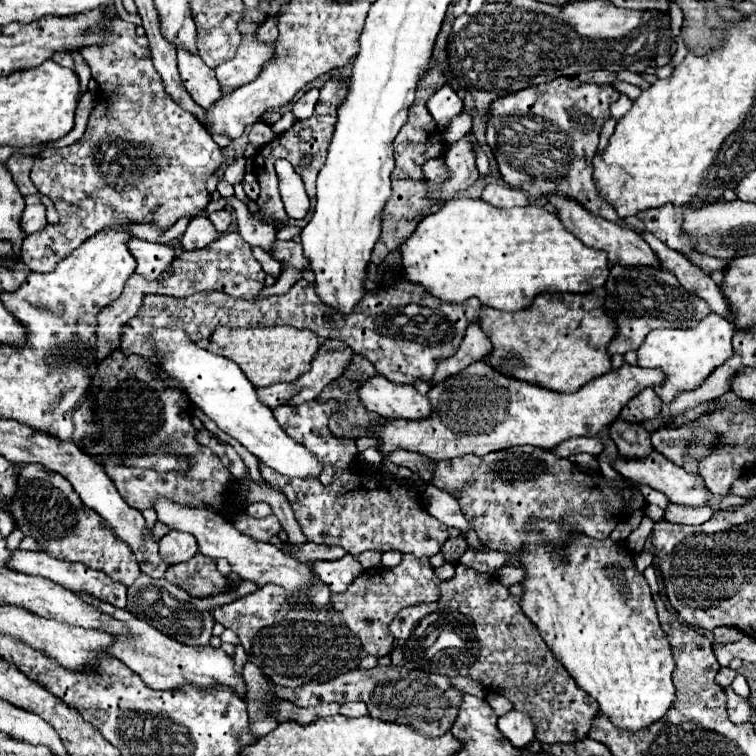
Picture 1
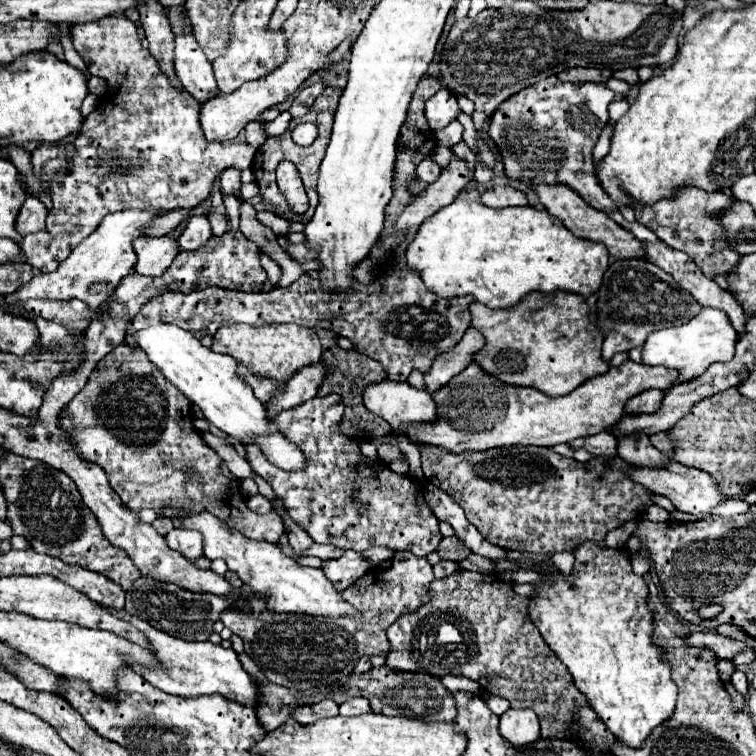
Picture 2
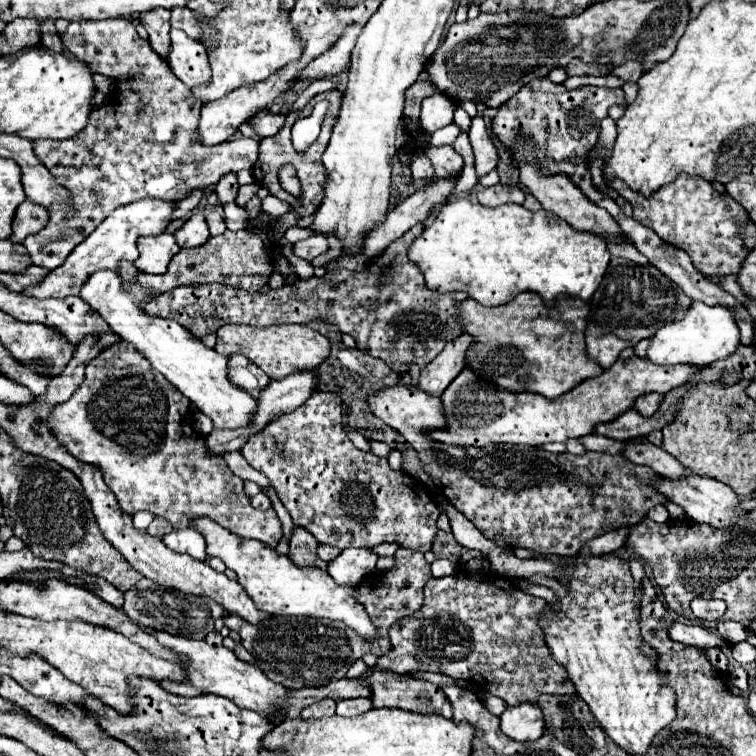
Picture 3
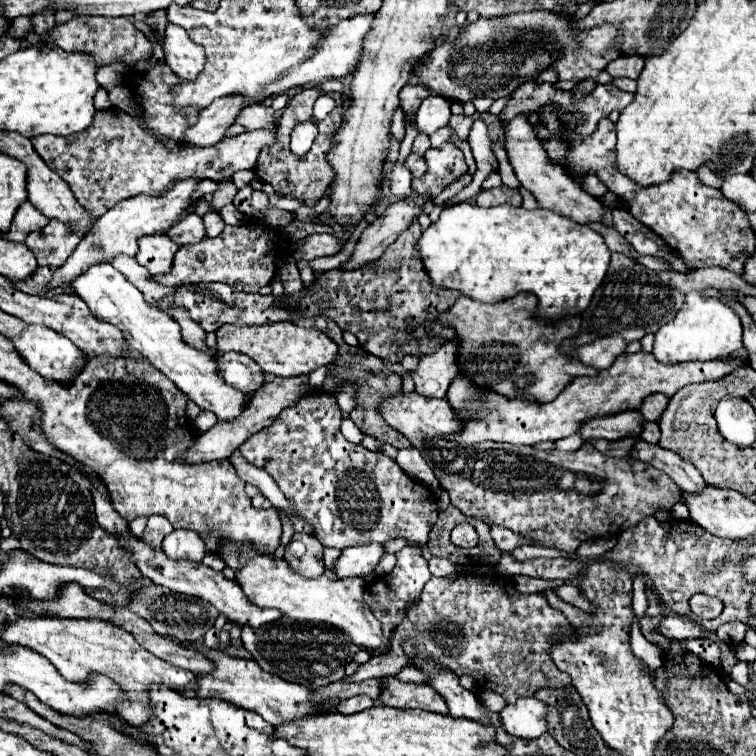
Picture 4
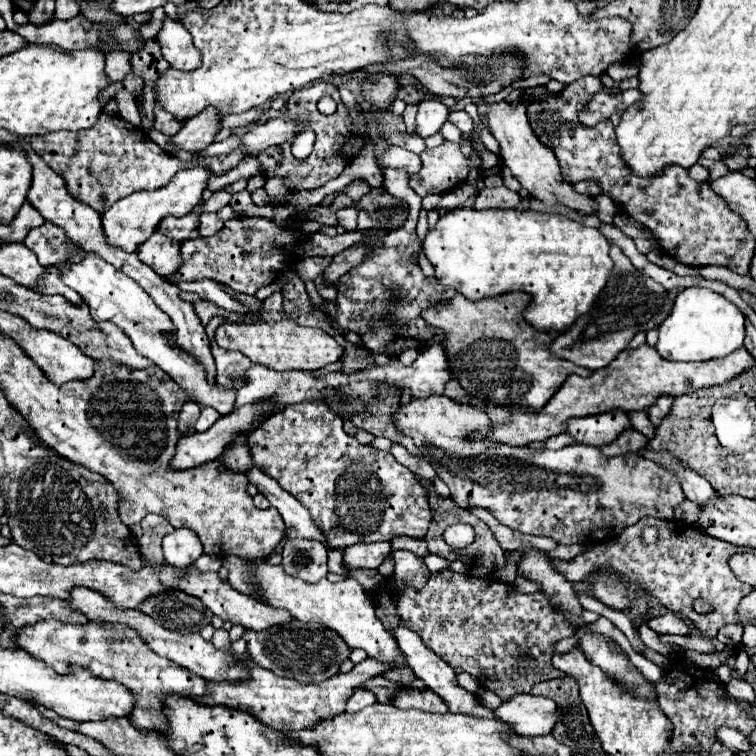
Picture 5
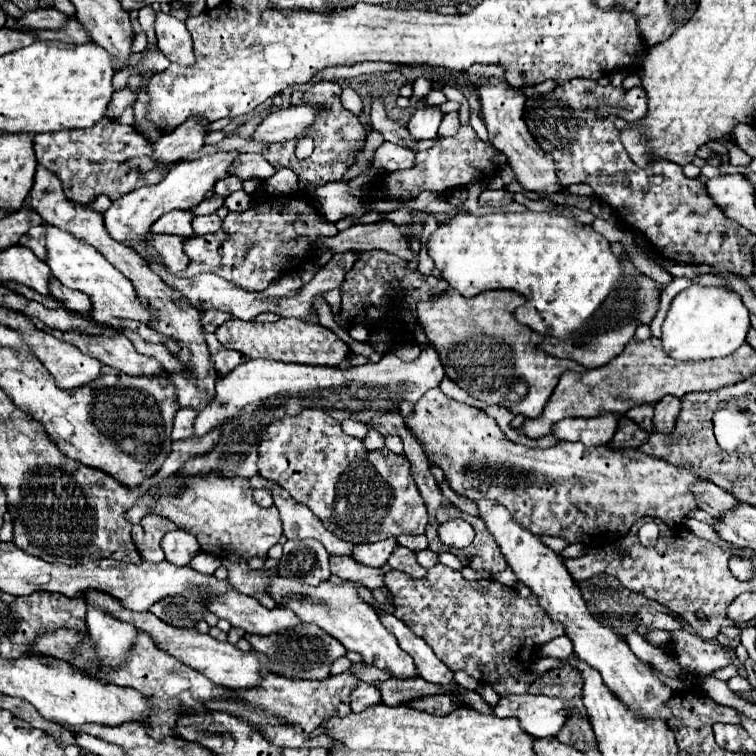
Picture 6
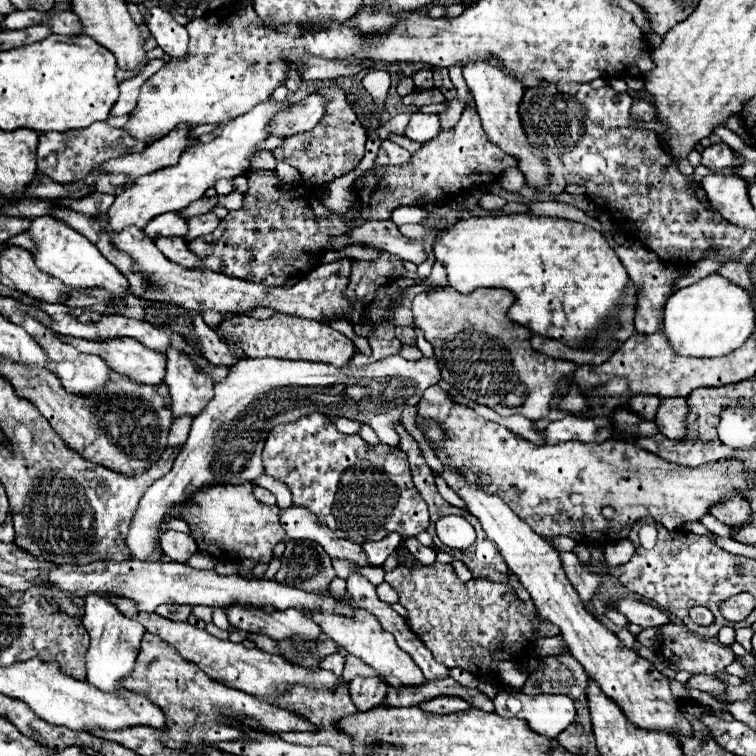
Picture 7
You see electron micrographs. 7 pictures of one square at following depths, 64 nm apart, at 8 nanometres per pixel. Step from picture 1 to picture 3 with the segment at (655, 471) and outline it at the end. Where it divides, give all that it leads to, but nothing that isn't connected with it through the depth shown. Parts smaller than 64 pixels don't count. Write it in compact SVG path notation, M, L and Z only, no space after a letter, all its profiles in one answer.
M690 472L686 478L680 478L680 480L662 478L662 480L656 484L656 490L658 490L660 494L668 496L668 500L670 500L670 502L678 504L678 506L680 506L680 508L686 512L686 516L688 516L688 518L692 518L692 520L696 520L696 522L706 522L706 524L712 524L714 528L728 528L728 526L734 522L736 526L742 526L742 528L744 528L744 522L740 520L740 516L742 516L742 514L746 514L746 512L736 510L738 496L732 492L732 488L728 488L726 484L722 484L722 482L714 480L714 478L702 476L702 474L698 474L698 472Z

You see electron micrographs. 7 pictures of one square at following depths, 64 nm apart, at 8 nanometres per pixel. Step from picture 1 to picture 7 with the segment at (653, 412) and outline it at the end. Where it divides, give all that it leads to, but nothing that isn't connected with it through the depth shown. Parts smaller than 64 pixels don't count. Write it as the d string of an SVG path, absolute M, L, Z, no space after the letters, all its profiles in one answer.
M662 398L656 412L656 424L660 432L670 440L684 440L686 412L686 398Z

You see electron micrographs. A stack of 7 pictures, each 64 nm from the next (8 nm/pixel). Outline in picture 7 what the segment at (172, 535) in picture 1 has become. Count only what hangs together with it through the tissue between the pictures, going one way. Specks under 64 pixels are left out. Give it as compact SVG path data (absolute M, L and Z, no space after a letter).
M168 530L160 536L160 548L164 550L164 554L170 560L176 560L176 562L182 562L182 564L188 562L188 558L192 554L196 554L196 550L198 550L196 540L190 534L174 532L174 530Z

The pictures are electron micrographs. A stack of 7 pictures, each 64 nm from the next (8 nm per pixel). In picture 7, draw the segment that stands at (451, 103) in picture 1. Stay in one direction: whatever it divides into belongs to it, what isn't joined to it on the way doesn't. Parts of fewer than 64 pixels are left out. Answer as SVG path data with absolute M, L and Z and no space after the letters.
M416 112L410 118L410 124L406 128L406 136L414 142L428 142L434 136L438 136L440 132L440 122L438 122L438 114L424 114L424 112Z

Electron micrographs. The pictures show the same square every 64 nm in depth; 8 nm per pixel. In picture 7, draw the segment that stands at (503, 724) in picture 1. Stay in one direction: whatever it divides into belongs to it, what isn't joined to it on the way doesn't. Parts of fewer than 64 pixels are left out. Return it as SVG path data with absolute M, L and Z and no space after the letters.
M500 692L494 700L494 706L498 716L526 720L532 732L548 738L556 738L574 720L574 702L568 696Z

